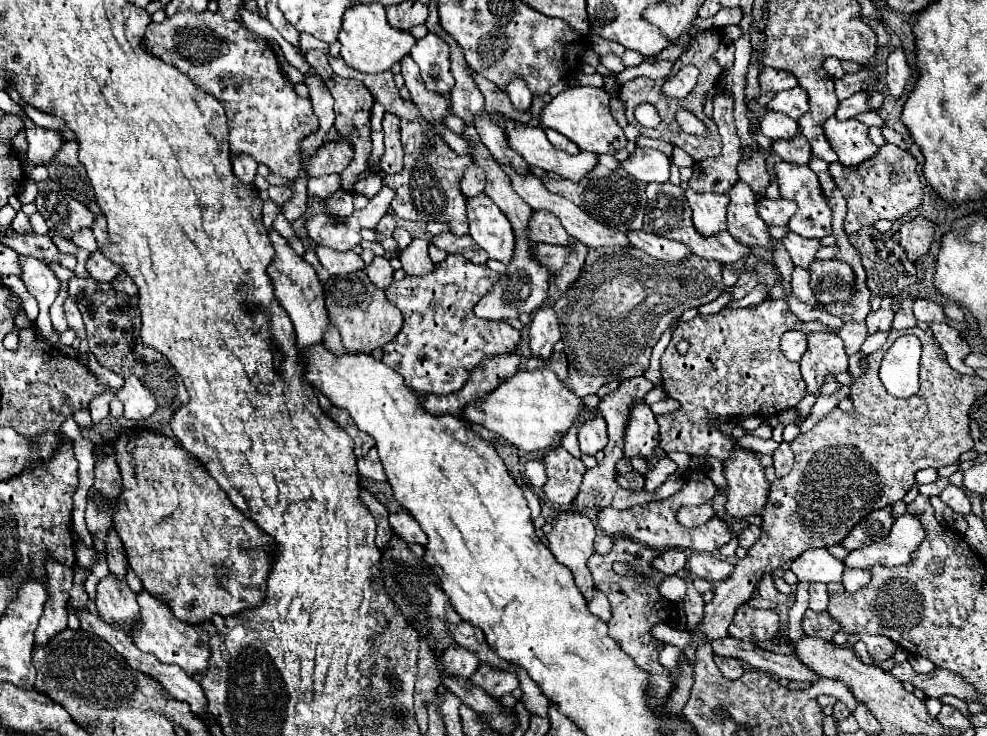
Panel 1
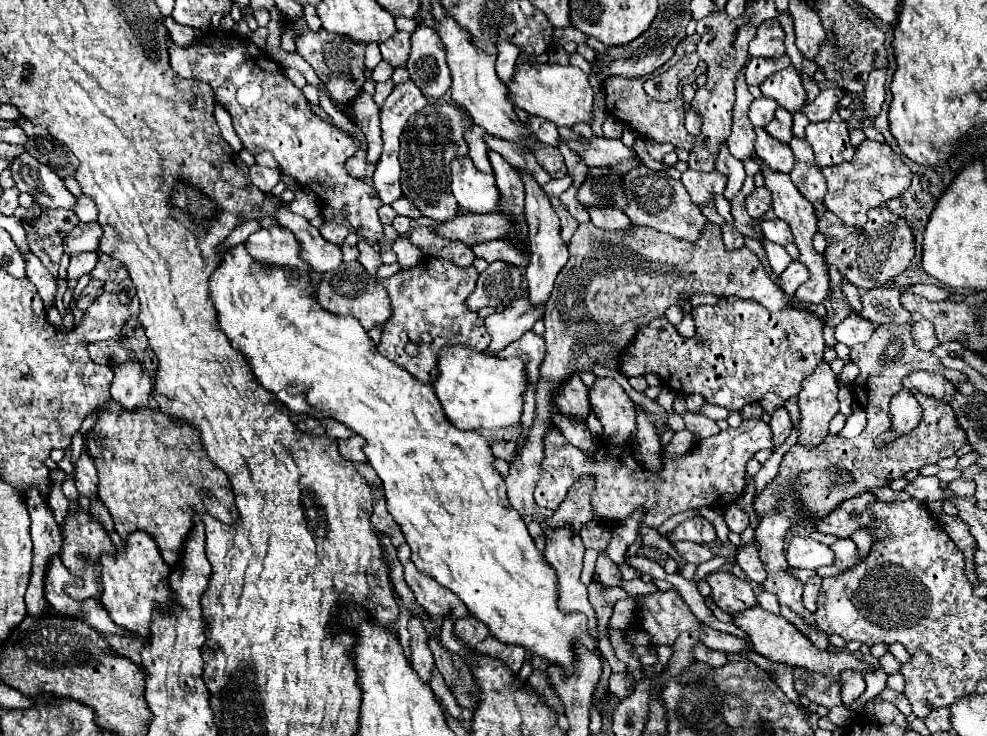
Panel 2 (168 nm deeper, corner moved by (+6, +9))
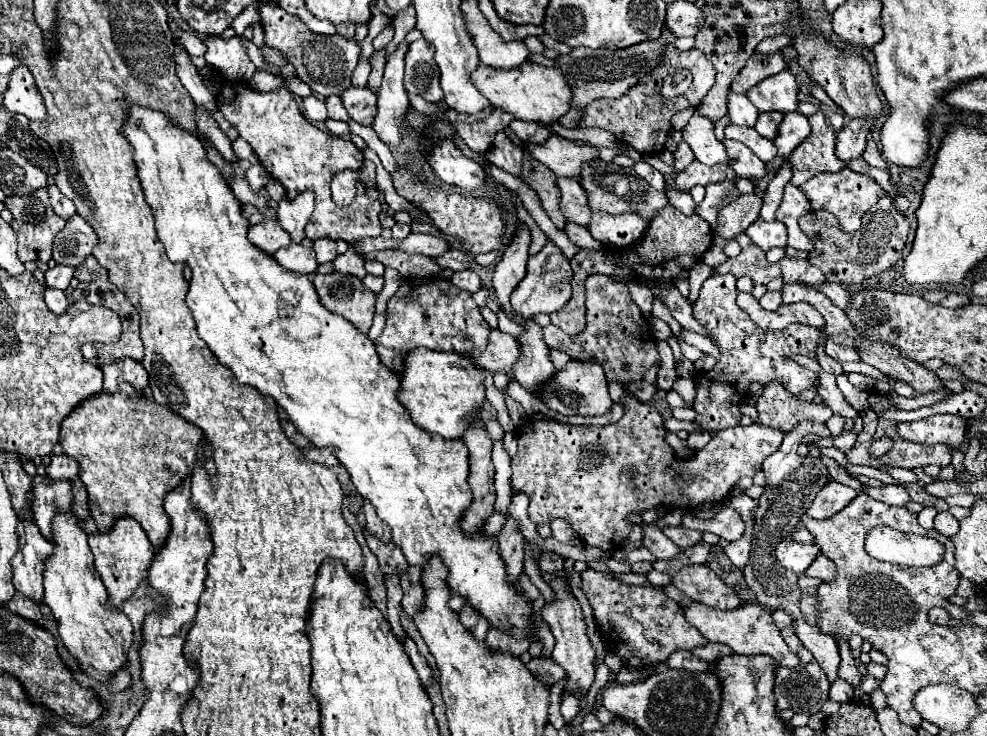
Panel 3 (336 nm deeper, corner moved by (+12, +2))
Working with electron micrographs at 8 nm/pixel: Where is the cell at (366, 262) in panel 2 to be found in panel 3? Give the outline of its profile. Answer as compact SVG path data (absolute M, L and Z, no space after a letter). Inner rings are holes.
M350 247L346 253L342 253L334 259L334 271L350 273L358 279L364 279L368 275L364 269L364 257L358 251L354 251L354 247Z

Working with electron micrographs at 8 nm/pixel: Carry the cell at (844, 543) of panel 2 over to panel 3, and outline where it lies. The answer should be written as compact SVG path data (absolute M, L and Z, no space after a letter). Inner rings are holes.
M818 555L816 561L806 569L808 577L818 577L822 581L832 581L836 577L836 563L830 563L826 555Z

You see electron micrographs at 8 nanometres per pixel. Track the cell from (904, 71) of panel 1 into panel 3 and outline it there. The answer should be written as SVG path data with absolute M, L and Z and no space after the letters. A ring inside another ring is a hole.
M864 119L850 121L848 125L842 127L842 131L836 137L836 155L840 155L842 161L860 157L866 147L868 135L870 131L868 127L864 127Z

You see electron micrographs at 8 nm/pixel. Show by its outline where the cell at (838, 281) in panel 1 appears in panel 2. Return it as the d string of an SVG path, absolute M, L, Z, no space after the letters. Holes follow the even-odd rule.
M792 260L790 266L778 276L776 284L778 284L778 288L784 290L788 296L794 296L796 288L806 280L806 276L808 276L806 268L802 268L802 264L798 264L796 260Z

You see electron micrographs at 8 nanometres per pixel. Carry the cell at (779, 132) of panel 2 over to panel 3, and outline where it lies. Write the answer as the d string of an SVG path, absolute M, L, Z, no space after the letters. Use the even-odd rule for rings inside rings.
M760 113L760 117L758 117L758 121L756 121L756 131L762 135L762 137L766 137L766 139L774 139L776 137L776 129L778 129L778 125L782 123L782 113Z

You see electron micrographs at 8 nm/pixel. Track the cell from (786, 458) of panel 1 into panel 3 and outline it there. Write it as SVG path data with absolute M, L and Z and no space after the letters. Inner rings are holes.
M770 383L768 387L764 387L764 393L758 399L756 409L762 425L776 427L784 433L792 431L792 427L800 419L810 417L816 421L828 421L832 417L830 407L822 407L816 403L800 403L780 383Z

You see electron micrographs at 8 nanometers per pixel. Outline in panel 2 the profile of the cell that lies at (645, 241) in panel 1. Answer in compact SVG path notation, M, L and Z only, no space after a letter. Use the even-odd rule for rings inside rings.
M590 206L586 208L586 212L590 214L590 222L602 230L626 230L632 226L630 218L616 206Z

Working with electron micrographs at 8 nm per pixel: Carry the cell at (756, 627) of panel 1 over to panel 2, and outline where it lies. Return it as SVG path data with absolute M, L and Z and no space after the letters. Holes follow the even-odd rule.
M712 572L706 582L712 588L712 600L728 614L740 612L744 608L752 608L758 604L752 584L736 578L732 572Z

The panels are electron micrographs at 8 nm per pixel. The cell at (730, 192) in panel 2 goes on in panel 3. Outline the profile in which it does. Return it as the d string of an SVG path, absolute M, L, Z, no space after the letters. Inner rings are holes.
M692 115L688 125L684 127L684 141L692 147L696 159L708 167L728 165L728 153L722 141L714 135L714 123L706 117Z

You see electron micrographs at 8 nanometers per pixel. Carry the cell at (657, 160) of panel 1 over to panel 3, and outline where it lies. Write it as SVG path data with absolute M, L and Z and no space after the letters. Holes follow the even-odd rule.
M552 133L546 143L526 145L526 149L532 153L534 159L550 167L558 177L564 175L564 177L578 179L584 163L592 163L600 159L600 153L596 147L578 145L576 141L564 139L556 133Z

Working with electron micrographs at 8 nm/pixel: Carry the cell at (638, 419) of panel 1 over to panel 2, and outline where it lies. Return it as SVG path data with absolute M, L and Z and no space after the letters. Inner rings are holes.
M596 378L588 388L588 402L604 426L604 440L624 444L636 436L634 402L614 378Z

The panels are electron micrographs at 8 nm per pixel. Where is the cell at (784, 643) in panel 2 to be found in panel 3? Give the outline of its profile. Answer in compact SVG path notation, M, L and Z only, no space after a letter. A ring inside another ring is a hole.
M692 603L690 607L684 609L684 615L686 615L686 621L692 623L708 641L724 643L732 647L738 655L762 655L764 653L776 659L778 665L784 665L784 667L798 665L798 657L784 643L780 629L770 619L770 613L764 611L760 605L744 603L744 607L738 607L734 611L720 611L720 609L700 605L700 603Z

